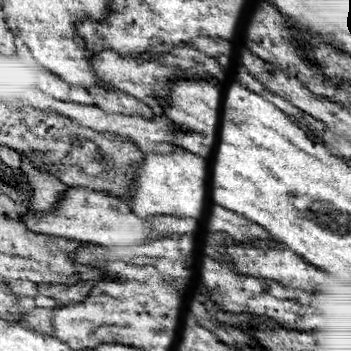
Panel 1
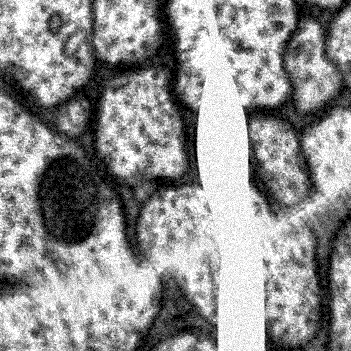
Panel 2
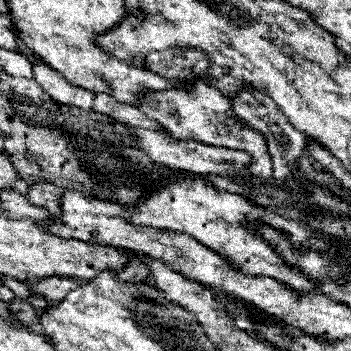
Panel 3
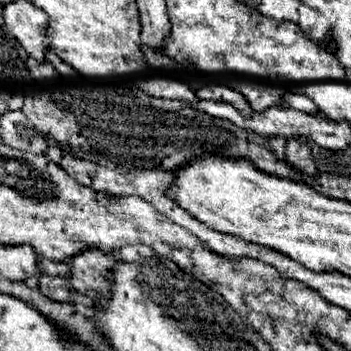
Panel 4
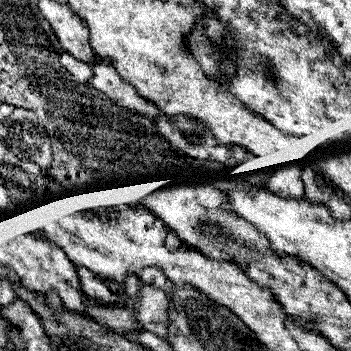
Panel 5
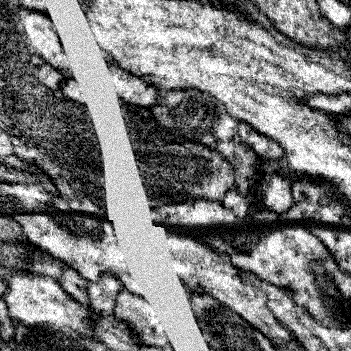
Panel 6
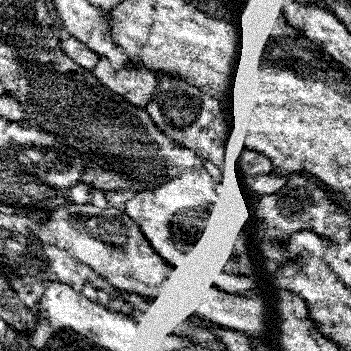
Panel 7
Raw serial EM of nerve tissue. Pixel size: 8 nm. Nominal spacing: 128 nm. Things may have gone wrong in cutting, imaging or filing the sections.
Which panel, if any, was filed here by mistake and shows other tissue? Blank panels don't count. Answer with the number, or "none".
2

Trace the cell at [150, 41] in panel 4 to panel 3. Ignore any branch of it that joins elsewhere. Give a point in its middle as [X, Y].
[175, 64]

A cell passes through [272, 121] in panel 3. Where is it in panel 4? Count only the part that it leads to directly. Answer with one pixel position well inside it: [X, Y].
[300, 156]

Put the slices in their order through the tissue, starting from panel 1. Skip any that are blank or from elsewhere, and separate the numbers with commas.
1, 3, 4, 5, 6, 7

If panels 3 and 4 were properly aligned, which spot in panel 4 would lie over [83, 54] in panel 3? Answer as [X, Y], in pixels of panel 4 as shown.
[96, 55]

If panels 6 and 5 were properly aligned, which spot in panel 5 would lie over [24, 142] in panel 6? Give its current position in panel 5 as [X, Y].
[65, 145]

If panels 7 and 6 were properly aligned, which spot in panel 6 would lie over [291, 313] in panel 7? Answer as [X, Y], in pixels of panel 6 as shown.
[312, 289]

